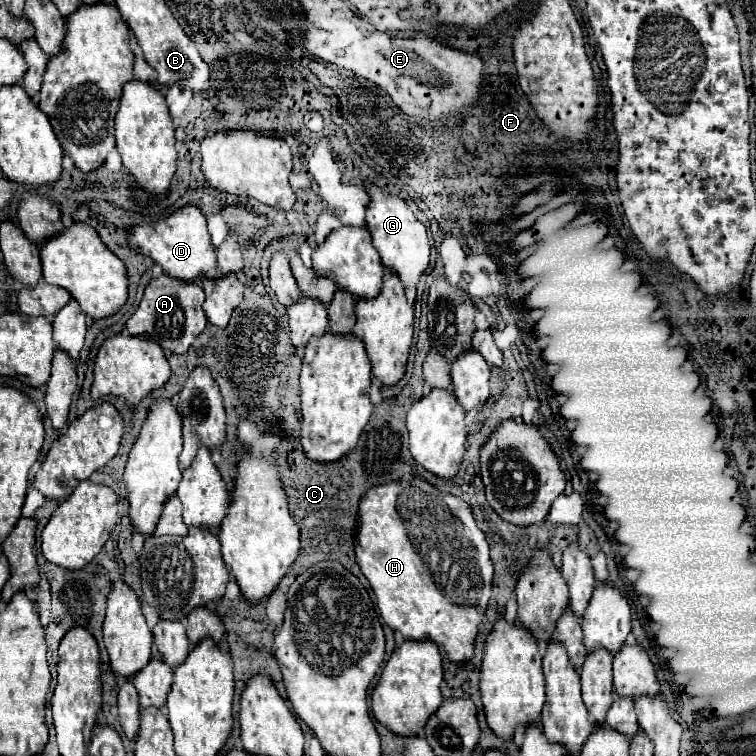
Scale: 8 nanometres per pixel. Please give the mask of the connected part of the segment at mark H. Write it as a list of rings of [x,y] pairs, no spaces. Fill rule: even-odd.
[[[415,478],[413,482],[407,482],[407,480],[399,480],[399,482],[393,482],[393,484],[387,484],[387,486],[373,486],[365,496],[363,496],[363,502],[359,504],[359,530],[357,530],[357,564],[363,572],[363,576],[369,580],[375,596],[377,596],[377,606],[379,606],[379,612],[381,612],[381,618],[385,620],[385,624],[399,632],[405,640],[431,640],[435,642],[439,648],[443,648],[443,652],[447,654],[447,658],[455,664],[461,664],[461,662],[467,662],[473,658],[473,652],[475,652],[475,638],[477,638],[477,632],[479,632],[479,624],[483,620],[483,614],[487,610],[487,604],[489,604],[489,598],[491,598],[491,580],[493,580],[493,562],[489,558],[489,544],[483,536],[483,532],[477,528],[475,524],[475,516],[471,514],[471,508],[457,496],[449,496],[449,494],[443,494],[439,492],[435,486],[431,486],[429,482],[425,480],[419,480]]]

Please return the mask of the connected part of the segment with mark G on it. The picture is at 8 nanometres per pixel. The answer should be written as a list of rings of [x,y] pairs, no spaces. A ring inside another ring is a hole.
[[[365,184],[367,194],[371,196],[371,204],[367,206],[367,230],[373,236],[373,246],[379,252],[379,258],[383,262],[383,266],[397,274],[401,284],[405,286],[405,290],[409,286],[415,286],[421,278],[421,274],[429,268],[431,262],[431,254],[429,254],[429,238],[427,238],[427,230],[425,226],[413,216],[413,212],[407,208],[407,204],[393,196],[383,192],[379,186],[375,184]]]

